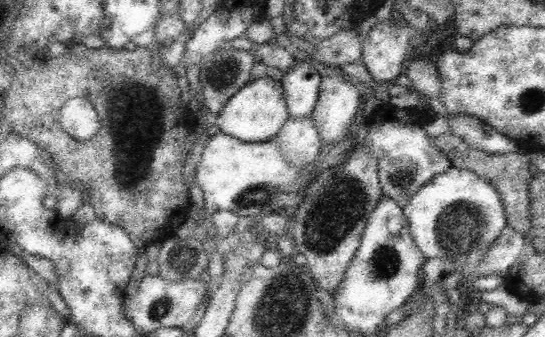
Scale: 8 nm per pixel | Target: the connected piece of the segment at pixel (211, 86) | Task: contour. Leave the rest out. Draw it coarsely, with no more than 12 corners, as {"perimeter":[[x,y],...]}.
{"perimeter":[[228,48],[199,66],[204,105],[218,115],[251,82],[249,50]]}

